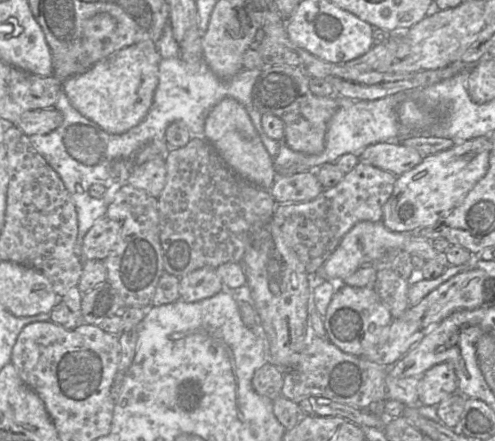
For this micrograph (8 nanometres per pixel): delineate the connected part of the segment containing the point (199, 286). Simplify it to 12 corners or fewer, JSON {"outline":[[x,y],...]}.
{"outline":[[215,269],[179,278],[179,299],[195,302],[224,289]]}

